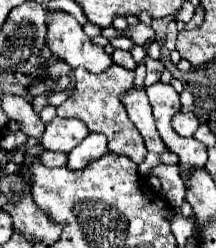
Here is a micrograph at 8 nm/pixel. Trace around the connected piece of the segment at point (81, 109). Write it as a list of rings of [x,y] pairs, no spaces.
[[[113,64],[111,68],[107,68],[107,72],[101,74],[91,74],[85,68],[77,68],[73,72],[77,86],[75,90],[69,94],[69,98],[57,106],[57,116],[59,118],[79,118],[87,124],[89,132],[101,132],[107,136],[109,140],[109,150],[115,154],[125,154],[129,156],[135,164],[141,164],[147,156],[147,148],[143,144],[143,138],[139,136],[139,130],[135,128],[135,124],[129,120],[127,108],[121,102],[121,96],[131,92],[133,88],[133,72]]]

